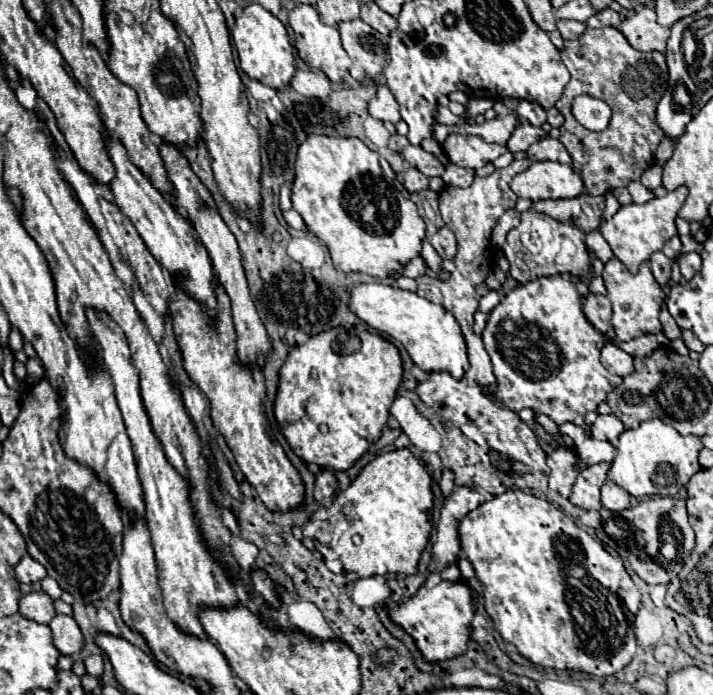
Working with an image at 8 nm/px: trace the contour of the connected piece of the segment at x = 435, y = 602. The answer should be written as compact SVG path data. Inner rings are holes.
M438 582L428 588L422 586L406 604L390 612L390 618L400 624L416 642L418 650L428 662L448 660L466 652L470 638L470 622L474 618L474 590L464 582Z

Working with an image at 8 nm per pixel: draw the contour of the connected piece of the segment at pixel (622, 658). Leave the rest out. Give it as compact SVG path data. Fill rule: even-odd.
M506 490L504 494L494 496L492 500L480 504L480 508L476 508L468 516L464 516L458 530L460 530L460 540L462 540L462 552L472 562L472 566L476 570L476 578L480 580L480 584L484 588L484 606L494 622L494 628L500 632L500 636L506 642L512 642L524 658L528 658L530 662L544 666L544 668L578 670L578 672L586 672L592 676L612 676L612 674L620 672L626 664L630 664L630 660L636 654L634 618L636 618L636 612L640 606L640 592L638 592L636 584L632 582L630 574L626 572L622 558L612 556L600 542L596 542L588 532L584 532L580 526L576 526L576 522L570 516L566 516L560 508L556 508L548 500L538 498L534 494L524 494L522 490Z

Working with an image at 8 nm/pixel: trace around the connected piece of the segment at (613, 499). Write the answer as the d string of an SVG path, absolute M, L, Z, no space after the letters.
M608 480L602 486L602 506L612 512L620 512L630 506L630 494L624 488L620 488L618 484L614 484L612 480Z

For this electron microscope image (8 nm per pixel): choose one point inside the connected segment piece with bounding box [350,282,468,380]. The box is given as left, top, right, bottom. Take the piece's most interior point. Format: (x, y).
(431, 335)

